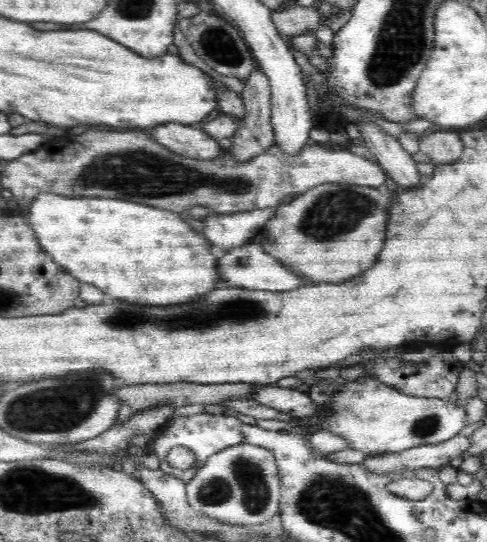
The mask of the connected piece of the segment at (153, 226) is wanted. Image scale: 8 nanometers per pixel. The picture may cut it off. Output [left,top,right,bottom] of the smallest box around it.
[28,194,218,306]

